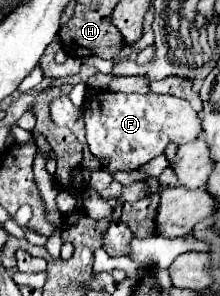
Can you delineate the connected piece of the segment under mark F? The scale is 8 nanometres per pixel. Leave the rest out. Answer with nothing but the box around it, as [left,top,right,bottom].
[84,91,202,175]

